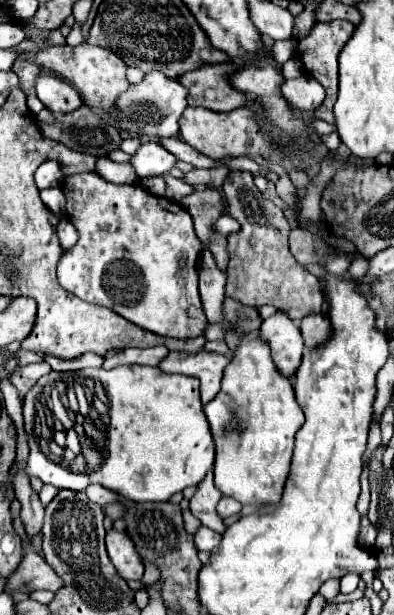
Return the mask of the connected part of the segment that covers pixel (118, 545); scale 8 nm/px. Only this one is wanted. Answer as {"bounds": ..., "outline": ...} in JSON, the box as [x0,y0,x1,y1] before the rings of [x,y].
{"bounds":[106,529,144,581],"outline":[[[114,529],[108,531],[106,533],[106,551],[108,551],[108,557],[114,563],[118,575],[124,581],[142,579],[144,565],[140,563],[140,557],[134,549],[134,543],[128,539],[126,533],[118,533]]]}

